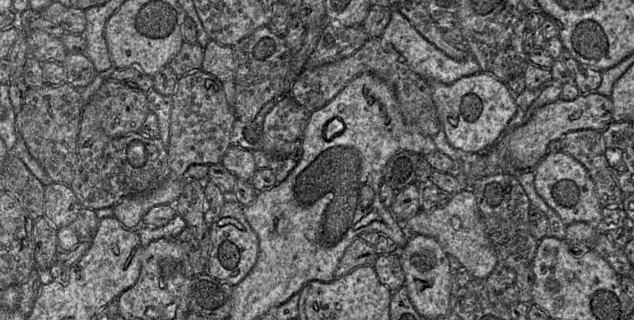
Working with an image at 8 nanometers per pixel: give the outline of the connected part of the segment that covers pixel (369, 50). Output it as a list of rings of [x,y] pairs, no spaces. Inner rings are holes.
[[[380,37],[368,39],[360,49],[346,58],[312,69],[303,68],[288,94],[307,111],[313,112],[330,102],[362,73],[374,74],[390,85],[401,113],[408,124],[431,137],[442,128],[433,102],[429,81],[416,74],[394,47]]]

